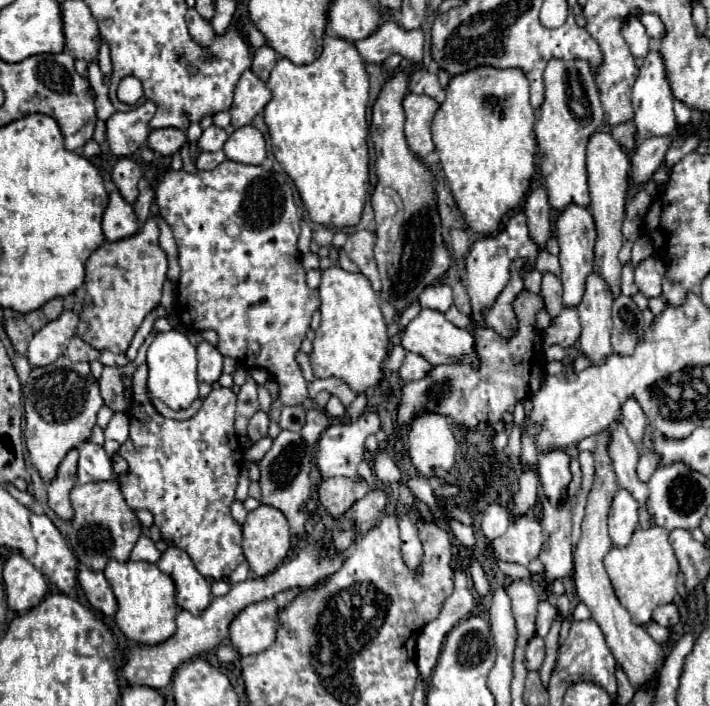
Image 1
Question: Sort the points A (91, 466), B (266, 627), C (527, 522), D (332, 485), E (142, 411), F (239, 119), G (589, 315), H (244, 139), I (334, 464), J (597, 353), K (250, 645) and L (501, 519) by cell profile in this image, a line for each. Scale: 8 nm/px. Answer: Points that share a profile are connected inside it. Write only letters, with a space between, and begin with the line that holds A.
A
B K
C
D
E
F
G J
H
I
L

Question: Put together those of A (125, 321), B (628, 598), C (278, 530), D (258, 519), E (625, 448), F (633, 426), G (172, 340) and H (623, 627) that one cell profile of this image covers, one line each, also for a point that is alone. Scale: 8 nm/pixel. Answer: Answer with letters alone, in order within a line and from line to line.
A
B
C D
E
F
G
H

